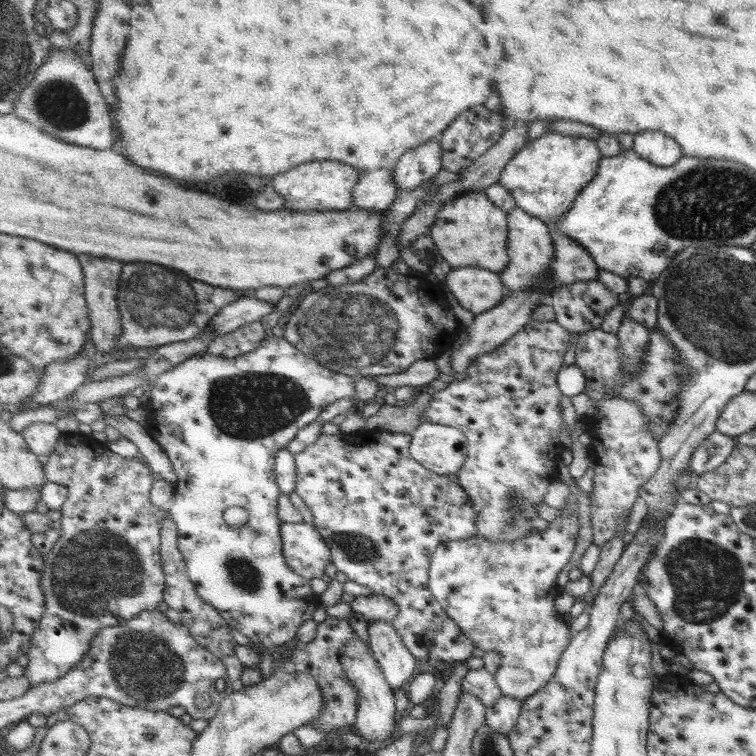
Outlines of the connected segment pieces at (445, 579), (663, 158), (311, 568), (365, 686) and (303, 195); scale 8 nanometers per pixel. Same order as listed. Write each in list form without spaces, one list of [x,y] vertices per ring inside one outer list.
[[[569,496],[568,501],[574,504],[563,510],[566,515],[551,522],[542,532],[536,530],[529,537],[509,543],[490,542],[478,537],[448,541],[440,545],[432,557],[430,591],[442,603],[447,615],[454,618],[459,628],[471,638],[474,647],[502,655],[495,680],[502,694],[515,700],[524,701],[537,694],[555,676],[562,655],[573,638],[570,626],[565,624],[565,615],[555,610],[555,598],[565,591],[557,586],[557,576],[570,564],[579,532],[575,499]]]
[[[654,130],[637,133],[633,149],[656,166],[674,166],[684,156],[682,146],[674,138]]]
[[[283,522],[282,542],[284,555],[291,570],[302,575],[305,579],[320,579],[323,574],[325,575],[329,562],[333,564],[334,559],[331,556],[330,547],[327,546],[326,540],[311,524]]]
[[[357,638],[352,644],[346,647],[343,656],[343,669],[347,673],[347,677],[351,679],[351,683],[357,687],[359,691],[358,720],[354,724],[357,730],[357,737],[362,737],[368,742],[377,744],[385,742],[395,734],[395,716],[397,716],[397,708],[395,708],[395,694],[393,687],[387,682],[386,675],[383,674],[382,667],[379,666],[378,660],[373,656],[370,648],[361,643]]]
[[[338,161],[307,162],[269,182],[286,199],[285,209],[301,212],[349,210],[355,208],[355,186],[362,171]]]

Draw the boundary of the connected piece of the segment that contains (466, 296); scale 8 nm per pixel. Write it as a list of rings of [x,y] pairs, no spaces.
[[[466,266],[452,268],[445,276],[446,286],[459,305],[475,316],[495,308],[505,297],[503,278],[495,271]]]

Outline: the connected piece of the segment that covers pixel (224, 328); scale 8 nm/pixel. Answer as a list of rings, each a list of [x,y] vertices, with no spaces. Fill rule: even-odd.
[[[243,294],[231,305],[224,306],[219,314],[215,315],[215,322],[211,322],[209,329],[215,338],[225,333],[231,333],[246,324],[261,321],[269,314],[275,314],[277,304],[257,300],[251,294]]]

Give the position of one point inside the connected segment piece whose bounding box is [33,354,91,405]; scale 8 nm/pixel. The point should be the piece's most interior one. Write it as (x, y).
(62, 378)

